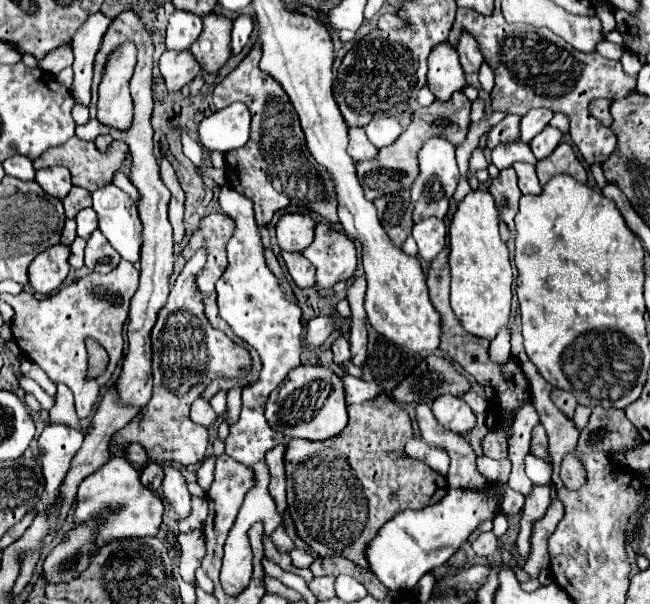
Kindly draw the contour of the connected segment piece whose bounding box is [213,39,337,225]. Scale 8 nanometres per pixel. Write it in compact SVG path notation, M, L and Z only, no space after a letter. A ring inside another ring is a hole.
M257 39L249 55L213 91L215 107L241 101L251 111L249 141L241 149L225 155L227 181L235 191L253 201L257 225L269 225L275 211L287 205L297 205L299 201L303 201L305 209L317 211L321 217L337 223L337 199L333 183L327 171L323 171L323 167L319 167L319 163L315 163L309 151L303 147L303 131L289 95L269 73L259 69L259 59L261 43Z

